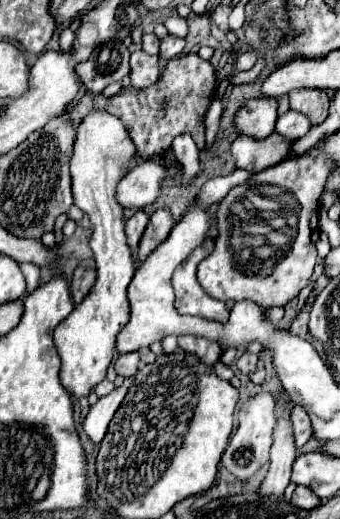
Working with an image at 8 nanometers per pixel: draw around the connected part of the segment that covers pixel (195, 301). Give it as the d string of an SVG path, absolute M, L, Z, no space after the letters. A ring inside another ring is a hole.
M208 237L202 247L198 247L176 271L172 277L172 285L176 291L176 311L182 315L196 315L202 319L212 319L212 321L226 321L228 319L228 309L222 301L216 301L208 297L198 279L196 279L196 269L200 259L206 259L214 249L214 241Z

